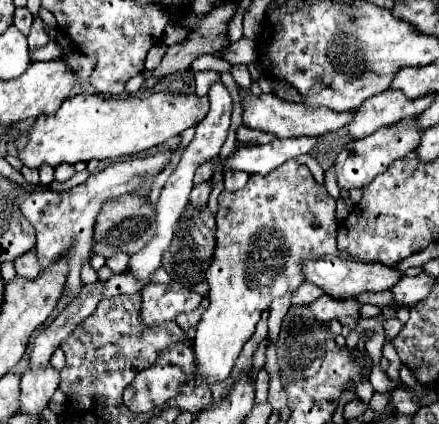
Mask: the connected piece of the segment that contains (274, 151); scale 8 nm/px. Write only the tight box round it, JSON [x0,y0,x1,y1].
[214,138,320,174]

